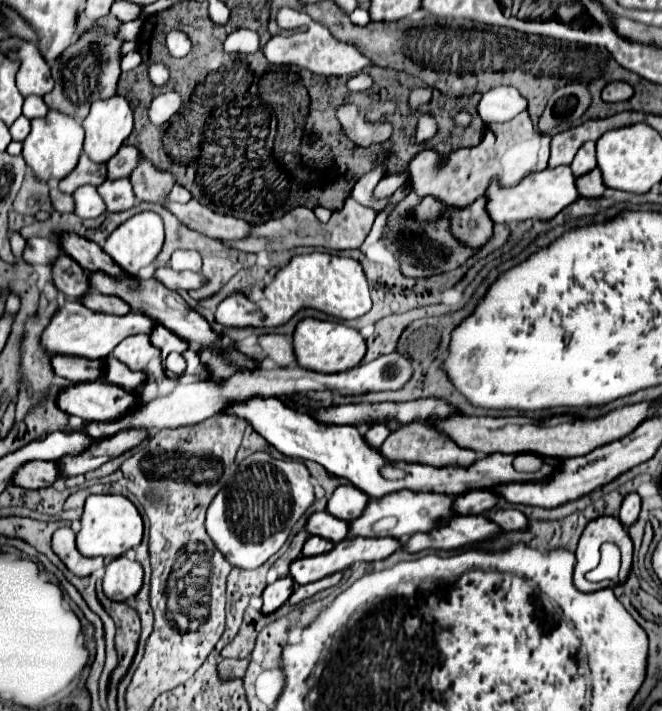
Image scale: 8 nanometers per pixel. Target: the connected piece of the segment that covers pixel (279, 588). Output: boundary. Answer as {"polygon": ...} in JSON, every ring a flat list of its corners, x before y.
{"polygon":[[279,578,273,584,269,584,263,592,263,614,275,612,281,604,289,600,293,594,293,580,291,578]]}

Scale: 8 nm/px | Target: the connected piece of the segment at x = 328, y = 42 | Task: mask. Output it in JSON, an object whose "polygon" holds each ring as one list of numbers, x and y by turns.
{"polygon":[[311,24,309,30,297,32,291,36,273,36,263,46,263,54,267,62,273,66,293,64,293,66,311,70,313,74,321,74,321,76,355,76,357,72,361,72,365,66,371,64,355,46,335,40,331,32,321,24]]}

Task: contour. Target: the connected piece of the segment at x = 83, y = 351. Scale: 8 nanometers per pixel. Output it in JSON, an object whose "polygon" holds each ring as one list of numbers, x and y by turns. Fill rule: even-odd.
{"polygon":[[67,300,63,306,57,308,49,326,43,330,41,346,49,356,61,354,61,356,81,356,81,358,97,360,97,358,109,356,113,348,127,336,139,334,139,332,149,334,151,328,153,328,153,320,141,312,131,312,127,316,111,316,111,314,93,312,77,300,73,302]]}

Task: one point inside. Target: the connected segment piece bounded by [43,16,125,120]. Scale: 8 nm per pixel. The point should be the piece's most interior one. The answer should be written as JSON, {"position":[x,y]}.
{"position":[89,69]}

